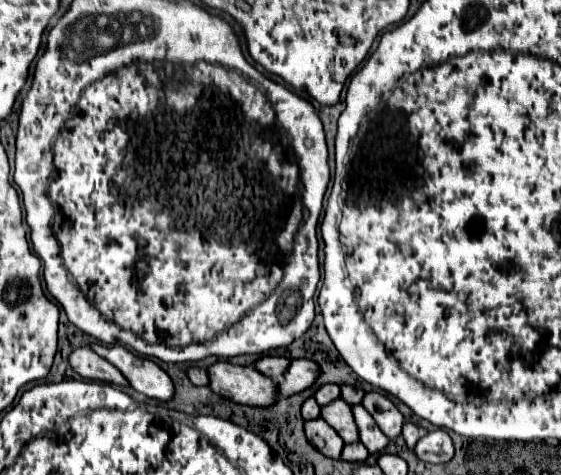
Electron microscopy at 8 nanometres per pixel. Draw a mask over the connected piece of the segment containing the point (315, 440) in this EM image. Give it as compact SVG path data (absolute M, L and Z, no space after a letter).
M322 418L308 420L304 424L304 428L306 428L306 436L314 448L318 448L328 458L340 458L344 440L336 434L336 430L332 426L328 426L326 420L322 420Z

